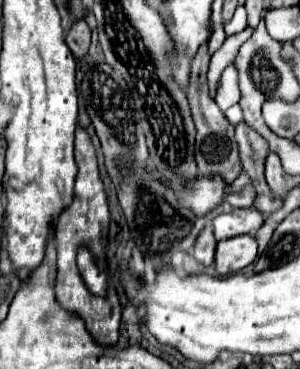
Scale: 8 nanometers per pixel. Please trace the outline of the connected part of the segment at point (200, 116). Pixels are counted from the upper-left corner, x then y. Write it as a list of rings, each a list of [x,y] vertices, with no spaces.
[[[208,41],[198,49],[198,53],[194,55],[192,63],[190,63],[190,85],[186,89],[188,93],[188,101],[190,101],[190,109],[192,109],[192,117],[198,129],[196,135],[196,163],[200,169],[200,175],[204,177],[222,177],[224,183],[232,183],[240,171],[240,157],[238,157],[238,147],[236,147],[236,139],[234,139],[234,125],[228,123],[228,119],[224,117],[224,113],[218,109],[216,101],[210,97],[210,89],[208,89],[208,65],[210,65],[210,53],[208,53]]]

